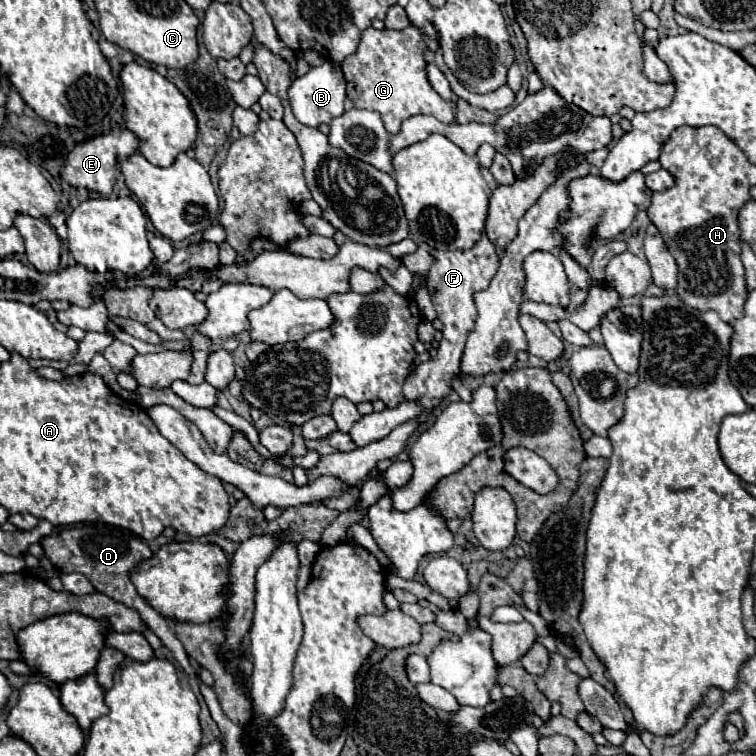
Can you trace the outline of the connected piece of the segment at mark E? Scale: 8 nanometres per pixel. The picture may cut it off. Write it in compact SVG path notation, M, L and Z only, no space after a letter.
M124 127L112 128L107 133L92 137L84 143L78 143L66 161L66 167L62 171L62 179L68 181L72 187L84 187L88 191L96 191L100 195L110 195L112 187L116 183L116 177L120 175L120 163L122 159L130 157L138 151L138 137Z

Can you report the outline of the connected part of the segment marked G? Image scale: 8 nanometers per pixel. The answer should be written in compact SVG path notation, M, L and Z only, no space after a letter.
M412 25L402 31L372 29L362 33L358 49L342 61L342 71L348 83L348 97L358 109L372 109L382 115L384 127L390 135L400 133L402 121L412 115L434 115L442 123L454 121L454 111L438 93L434 93L426 75L426 41Z

